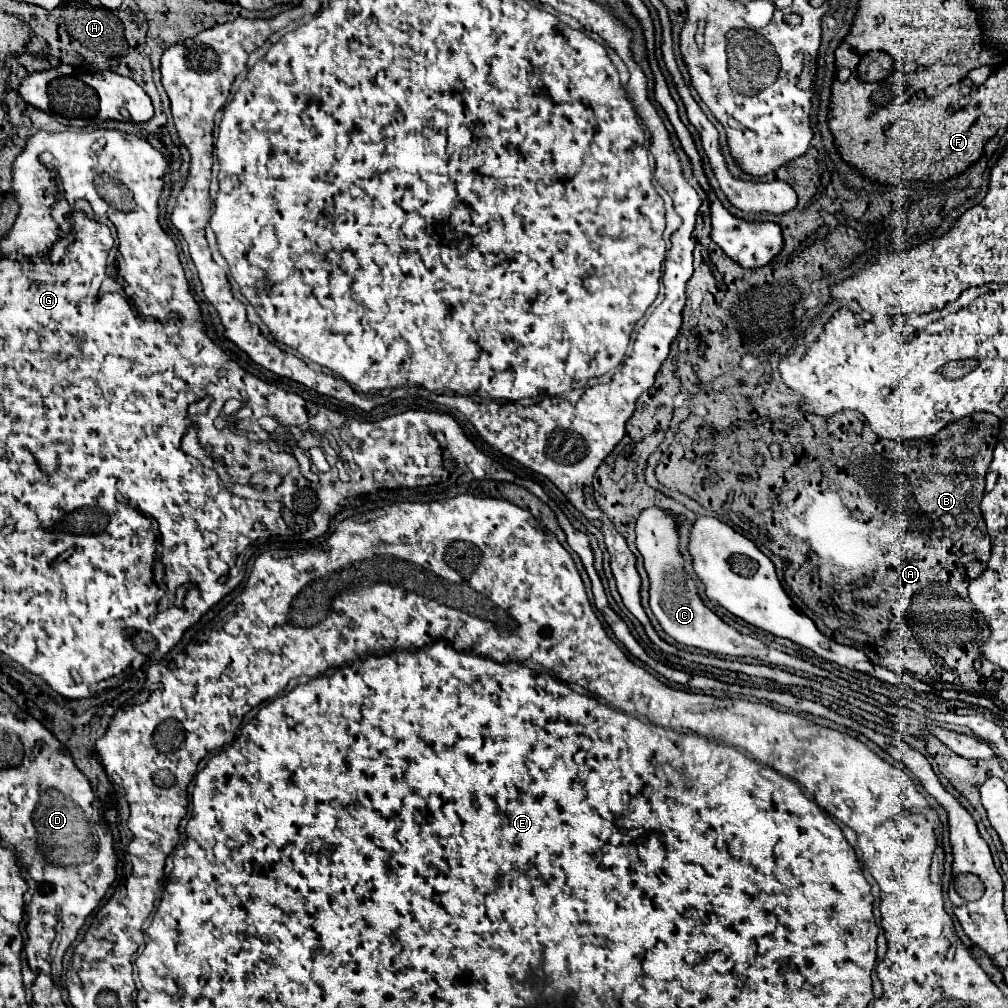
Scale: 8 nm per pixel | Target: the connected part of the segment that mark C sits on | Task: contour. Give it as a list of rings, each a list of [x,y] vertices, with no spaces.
[[[647,508],[641,512],[637,520],[637,550],[641,552],[645,560],[645,570],[651,580],[651,590],[649,590],[651,592],[651,610],[667,636],[671,636],[677,644],[701,648],[701,650],[707,650],[723,658],[725,656],[733,656],[733,658],[747,656],[747,658],[755,658],[764,664],[774,664],[781,668],[791,668],[791,670],[801,670],[801,672],[807,670],[809,674],[817,672],[817,668],[811,666],[809,662],[789,656],[785,652],[779,652],[763,644],[757,638],[743,636],[733,626],[717,618],[699,598],[695,580],[689,574],[685,574],[683,558],[677,550],[677,542],[679,542],[677,528],[669,512],[663,512],[661,508]]]

